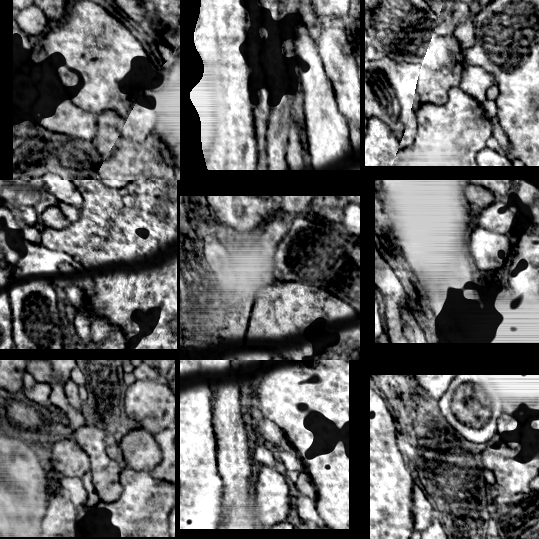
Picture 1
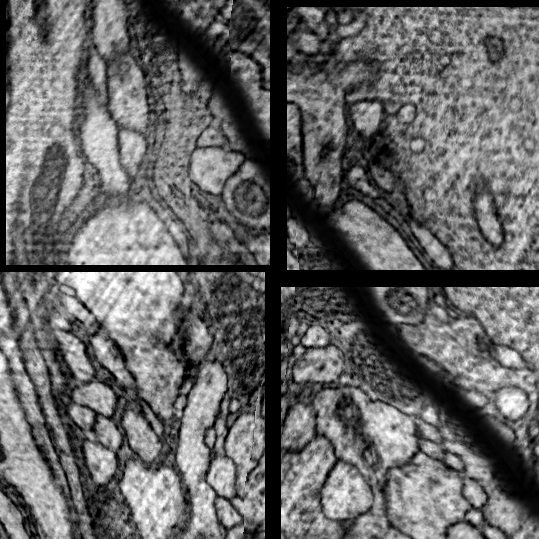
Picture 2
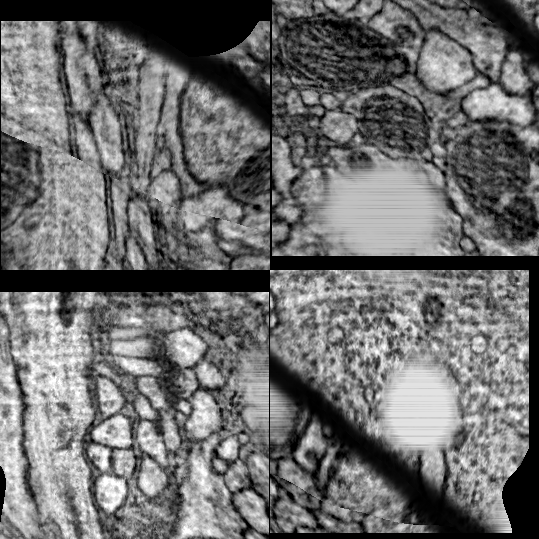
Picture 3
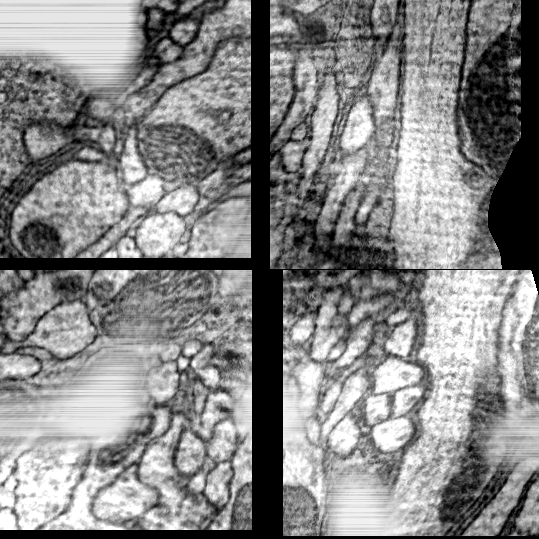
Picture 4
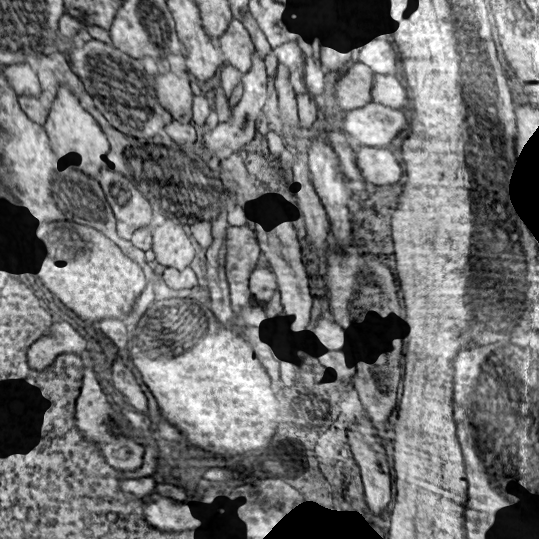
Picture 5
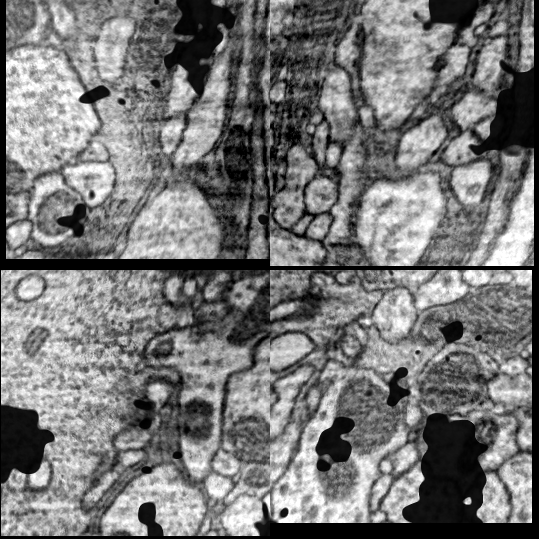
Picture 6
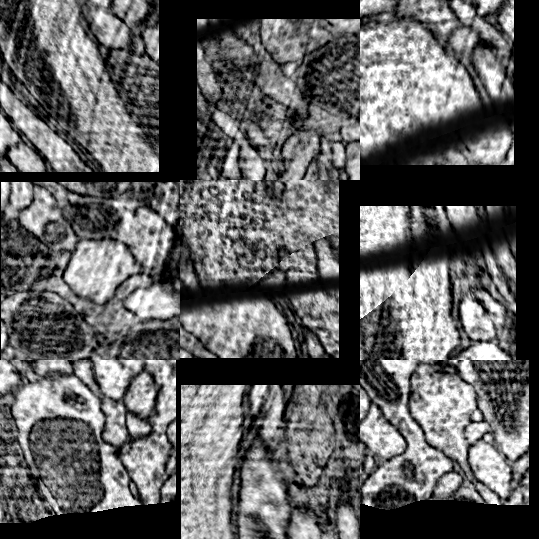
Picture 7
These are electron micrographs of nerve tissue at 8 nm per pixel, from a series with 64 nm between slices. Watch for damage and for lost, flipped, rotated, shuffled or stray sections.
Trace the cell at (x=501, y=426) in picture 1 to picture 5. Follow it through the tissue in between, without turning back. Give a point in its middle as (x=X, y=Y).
(x=184, y=279)

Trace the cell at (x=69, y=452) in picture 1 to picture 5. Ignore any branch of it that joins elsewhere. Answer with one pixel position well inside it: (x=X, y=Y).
(x=236, y=44)

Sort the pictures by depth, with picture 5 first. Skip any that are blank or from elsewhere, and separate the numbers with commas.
5, 7, 4, 3, 2, 6, 1

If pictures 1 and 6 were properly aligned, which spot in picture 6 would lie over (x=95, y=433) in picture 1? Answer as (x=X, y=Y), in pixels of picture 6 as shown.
(x=298, y=166)

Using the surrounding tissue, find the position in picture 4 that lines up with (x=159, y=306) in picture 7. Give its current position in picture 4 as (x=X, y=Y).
(x=8, y=373)

